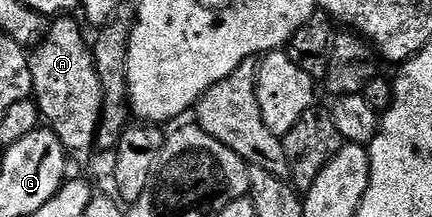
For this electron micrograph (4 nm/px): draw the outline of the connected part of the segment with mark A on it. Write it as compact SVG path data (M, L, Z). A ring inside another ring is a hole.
M58 16L49 23L45 39L29 51L30 71L32 72L32 97L38 103L38 109L45 125L60 140L67 155L78 162L86 162L90 153L95 153L98 136L98 115L102 112L102 89L94 63L94 51L91 43L82 35L83 23L74 16Z

